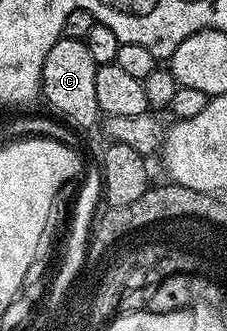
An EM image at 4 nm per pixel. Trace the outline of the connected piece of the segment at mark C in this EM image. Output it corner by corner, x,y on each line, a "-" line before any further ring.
77,37
58,38
56,43
44,55
42,64
42,76
40,78
40,93
51,110
64,115
65,121
72,119
76,125
88,127
99,116
98,104
96,103
96,71
98,64
88,52
85,40

